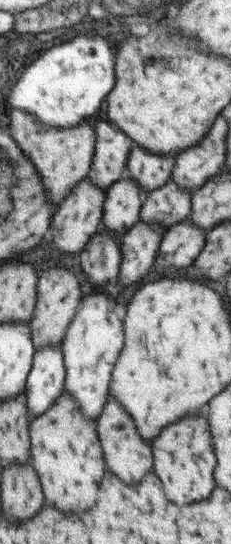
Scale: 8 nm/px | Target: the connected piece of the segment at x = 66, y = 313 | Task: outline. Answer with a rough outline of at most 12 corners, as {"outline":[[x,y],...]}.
{"outline":[[72,268],[41,275],[30,321],[38,352],[62,343],[81,305]]}

